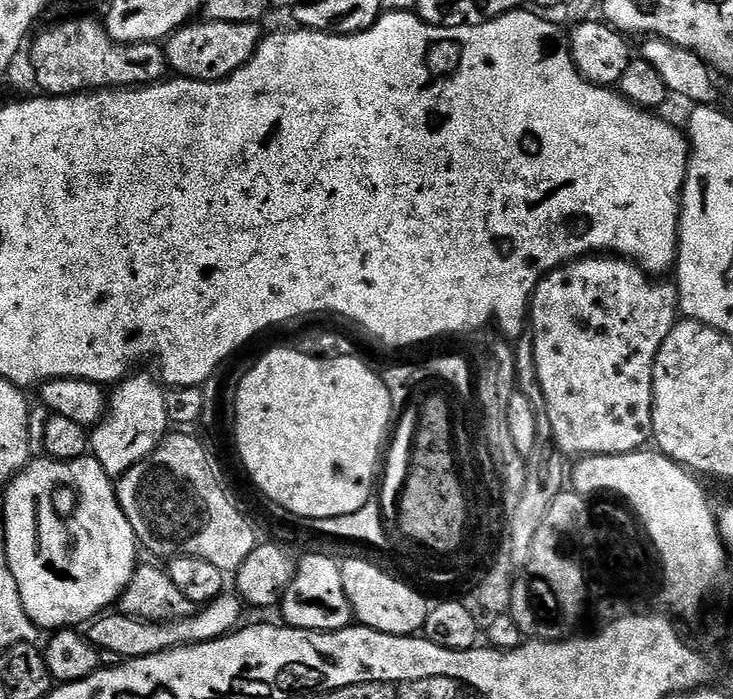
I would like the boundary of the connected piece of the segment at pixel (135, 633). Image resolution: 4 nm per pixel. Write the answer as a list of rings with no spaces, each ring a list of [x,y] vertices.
[[[225,594],[212,604],[193,611],[191,616],[181,620],[170,620],[163,624],[151,624],[145,620],[136,620],[132,616],[101,614],[87,625],[86,635],[88,641],[101,652],[113,652],[124,660],[137,660],[143,656],[168,652],[172,648],[182,648],[189,644],[205,644],[220,636],[227,636],[241,623],[239,622],[240,608],[242,609],[242,601],[239,596]]]

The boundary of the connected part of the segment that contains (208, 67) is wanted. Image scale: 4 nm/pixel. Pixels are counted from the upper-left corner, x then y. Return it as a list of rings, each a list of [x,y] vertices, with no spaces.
[[[213,20],[196,23],[189,22],[179,28],[163,45],[169,69],[189,80],[224,80],[250,62],[262,39],[259,23],[235,24]]]

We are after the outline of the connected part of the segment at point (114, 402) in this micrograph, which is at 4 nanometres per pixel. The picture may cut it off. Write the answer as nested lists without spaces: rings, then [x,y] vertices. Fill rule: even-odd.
[[[129,375],[111,389],[108,410],[103,420],[91,429],[90,452],[106,470],[106,474],[119,478],[138,462],[142,462],[155,448],[159,448],[169,435],[168,397],[161,381],[155,375]]]

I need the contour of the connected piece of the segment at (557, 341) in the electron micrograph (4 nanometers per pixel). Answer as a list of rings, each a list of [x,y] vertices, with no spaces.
[[[589,254],[581,259],[573,260],[561,267],[555,268],[540,281],[535,292],[532,293],[532,302],[530,305],[530,335],[533,340],[538,382],[541,383],[542,394],[545,395],[546,413],[550,416],[550,426],[552,427],[552,439],[555,447],[559,448],[565,457],[579,458],[581,456],[617,456],[618,454],[626,454],[627,452],[638,452],[647,445],[644,443],[649,443],[649,441],[652,440],[652,375],[654,374],[654,362],[658,358],[658,350],[662,346],[662,342],[666,342],[666,334],[670,334],[670,330],[678,322],[678,297],[676,294],[676,285],[672,282],[668,282],[668,284],[660,283],[664,282],[657,282],[653,279],[653,277],[642,271],[639,266],[631,260],[625,260],[615,254]]]

